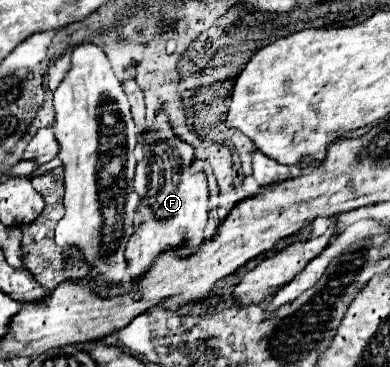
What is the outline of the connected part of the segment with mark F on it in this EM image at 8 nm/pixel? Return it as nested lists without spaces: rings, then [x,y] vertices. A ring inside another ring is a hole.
[[[164,106],[154,116],[154,128],[140,134],[138,144],[144,150],[150,150],[150,156],[148,160],[140,160],[134,172],[134,190],[138,190],[140,202],[138,212],[134,214],[134,236],[130,236],[126,248],[126,274],[132,280],[142,276],[158,252],[166,248],[178,248],[182,242],[186,242],[186,254],[194,252],[204,240],[204,226],[208,220],[206,174],[192,174],[194,146],[176,136]]]

